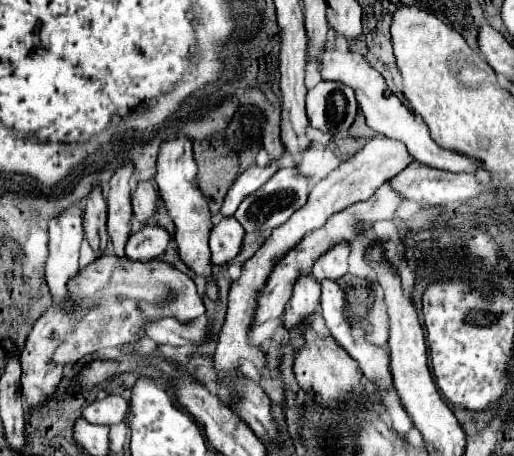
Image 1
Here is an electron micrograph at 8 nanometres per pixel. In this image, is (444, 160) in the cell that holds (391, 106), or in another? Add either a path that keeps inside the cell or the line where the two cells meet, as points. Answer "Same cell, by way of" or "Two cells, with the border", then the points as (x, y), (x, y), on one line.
Same cell, by way of (431, 159)

